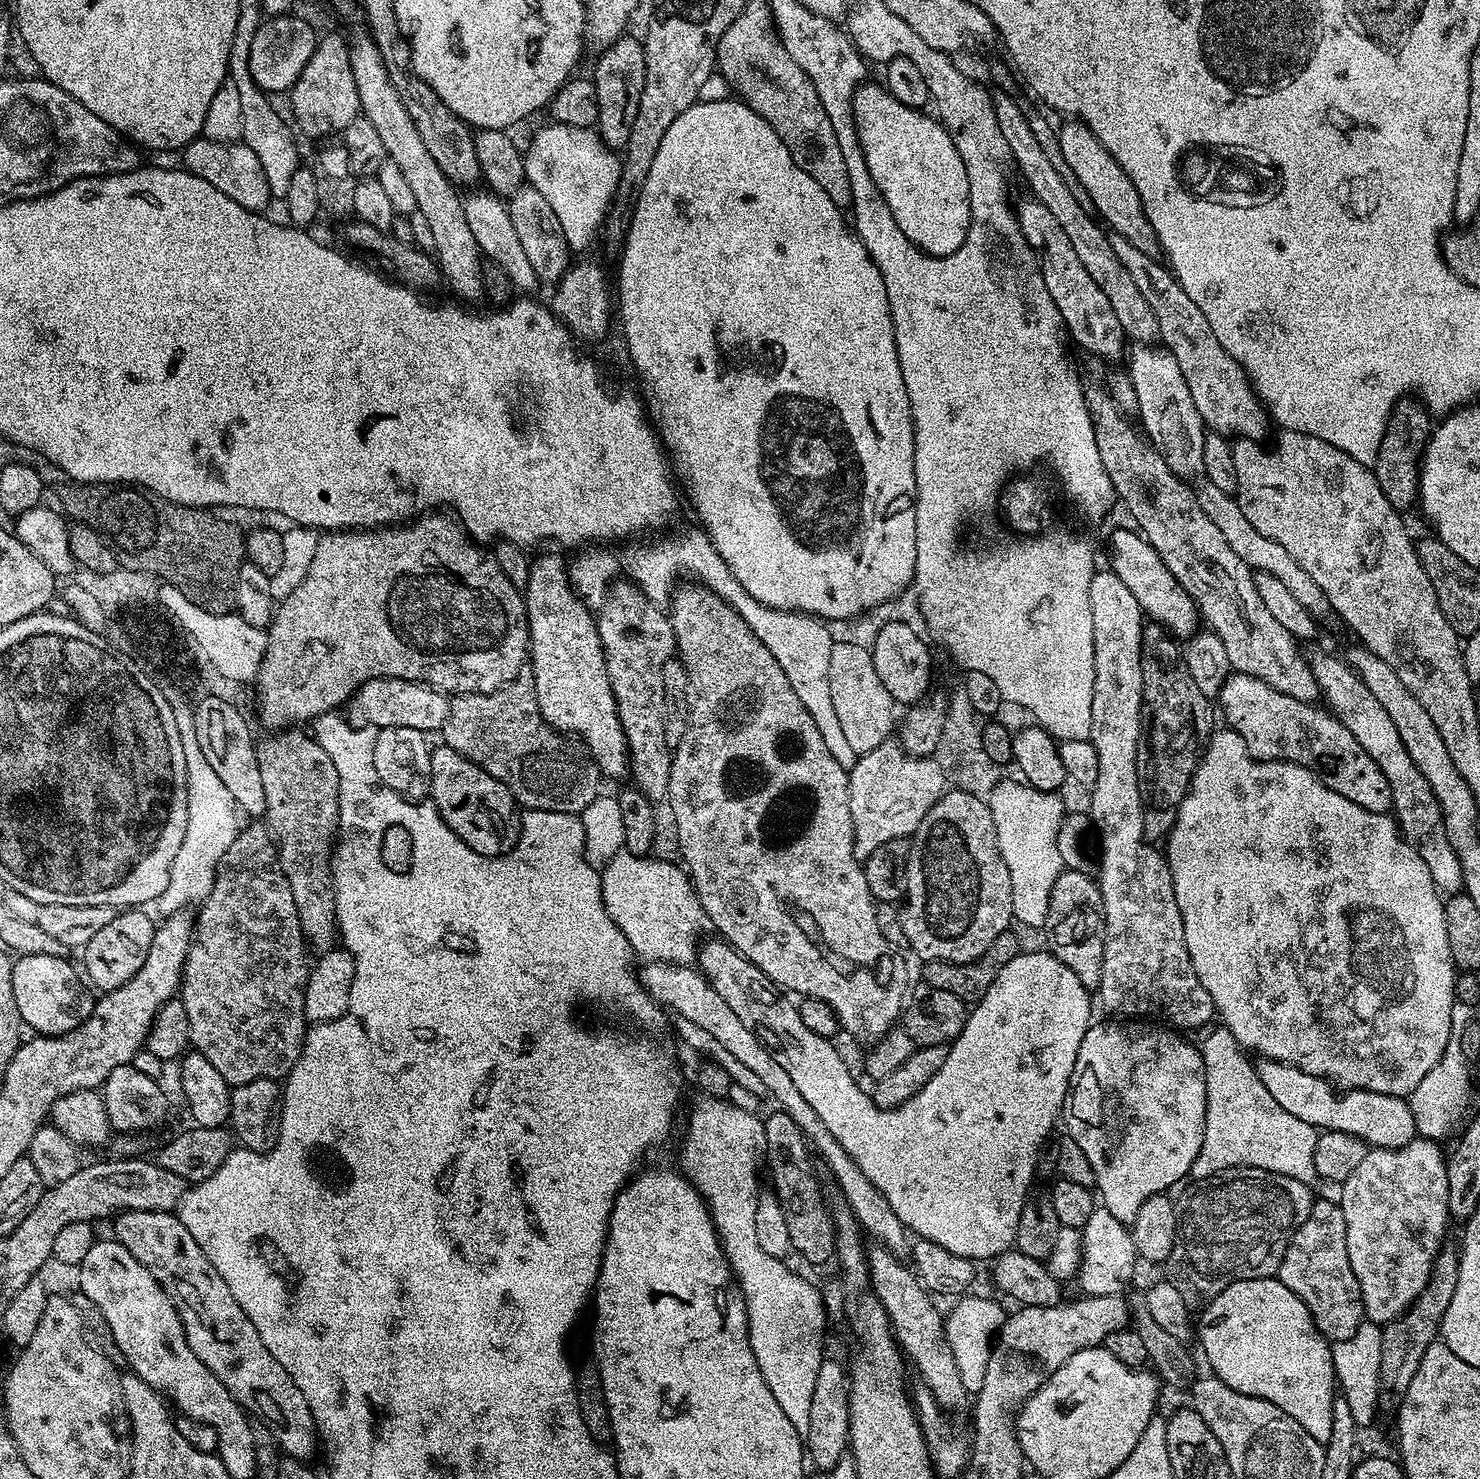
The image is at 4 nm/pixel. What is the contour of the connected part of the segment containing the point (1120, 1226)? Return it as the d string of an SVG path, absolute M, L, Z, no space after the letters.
M1097 1206L1082 1230L1081 1260L1078 1273L1080 1292L1086 1296L1118 1296L1132 1280L1138 1257L1129 1225L1118 1222L1110 1210Z

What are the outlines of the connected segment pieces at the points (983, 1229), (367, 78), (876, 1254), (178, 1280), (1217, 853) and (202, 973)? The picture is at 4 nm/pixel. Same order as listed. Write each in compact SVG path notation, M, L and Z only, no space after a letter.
M705 939L699 945L696 953L695 963L704 979L708 981L711 988L718 990L718 994L726 1002L726 1006L730 1006L730 1010L734 1010L734 1015L742 1021L742 1026L746 1026L746 1030L750 1030L758 1038L758 1042L762 1042L762 1046L766 1046L766 1050L774 1058L774 1062L778 1062L778 1066L782 1066L782 1070L786 1070L786 1074L790 1074L790 1079L793 1080L794 1087L801 1092L802 1098L806 1098L810 1102L810 1107L814 1110L814 1114L818 1114L818 1118L822 1118L826 1130L830 1130L830 1134L834 1134L834 1138L838 1138L842 1150L846 1150L846 1154L850 1154L850 1158L854 1158L858 1170L862 1170L862 1174L866 1174L866 1178L870 1178L870 1182L874 1182L874 1186L878 1186L878 1190L882 1190L886 1202L890 1202L894 1214L898 1214L898 1218L904 1223L909 1233L921 1240L937 1243L938 1246L942 1246L943 1250L948 1250L951 1254L960 1255L973 1262L991 1261L1011 1249L1016 1242L1018 1218L1022 1218L1022 1206L1028 1201L1028 1193L1034 1184L1035 1166L1040 1148L1045 1140L1053 1135L1052 1127L1061 1119L1064 1099L1068 1093L1068 1083L1074 1074L1074 1062L1078 1058L1078 1046L1082 1046L1082 1038L1086 1034L1088 1025L1094 1020L1092 1000L1088 997L1091 996L1090 989L1082 986L1082 982L1078 982L1078 974L1074 974L1074 970L1070 970L1070 966L1063 964L1058 957L1047 950L1041 950L1041 952L1024 950L1020 955L1010 958L1010 962L1006 962L1006 966L1002 966L1002 970L998 970L998 978L994 978L990 990L986 990L982 999L975 1001L974 1007L968 1013L966 1026L962 1026L962 1034L958 1034L958 1038L947 1045L946 1062L942 1062L938 1074L934 1074L934 1078L930 1078L930 1082L926 1082L926 1086L922 1086L922 1090L918 1090L918 1094L914 1094L914 1098L902 1102L897 1108L880 1108L872 1101L871 1095L867 1091L863 1092L856 1085L856 1080L852 1077L847 1062L840 1057L839 1050L834 1046L835 1043L831 1039L814 1034L802 1022L797 1005L791 1004L787 1000L789 997L786 995L785 989L775 984L762 970L758 970L758 966L754 966L754 962L750 962L727 940L715 939Z
M360 30L350 36L348 57L350 70L354 70L354 86L358 86L361 113L382 137L385 157L398 166L403 177L410 182L417 209L430 225L434 237L434 259L440 266L443 283L448 283L461 296L461 301L480 300L484 296L480 273L482 253L478 242L474 242L474 233L466 223L464 201L461 193L456 193L459 192L457 185L448 180L446 174L442 174L442 166L438 166L430 150L426 150L410 113L406 106L402 106L402 98L398 98L398 90L394 90L394 82L390 82L390 74L386 74L386 66L382 66L382 54L378 54L378 46L374 46L367 31Z
M872 1246L867 1249L867 1253L868 1279L872 1293L878 1298L878 1302L882 1302L888 1320L892 1323L892 1334L896 1337L896 1342L900 1345L903 1355L920 1371L920 1376L924 1379L921 1380L923 1387L932 1391L932 1396L939 1402L941 1408L953 1410L952 1408L962 1407L964 1399L969 1399L970 1394L962 1386L962 1374L958 1374L958 1362L954 1362L954 1350L950 1350L950 1342L946 1338L945 1317L936 1309L933 1294L920 1283L915 1271L905 1261L890 1254L890 1250Z
M130 1210L119 1213L114 1223L115 1243L126 1246L126 1250L130 1250L130 1254L138 1258L138 1262L142 1262L142 1266L146 1266L150 1274L154 1274L158 1286L162 1286L170 1302L174 1302L190 1350L194 1350L194 1354L198 1354L198 1358L214 1374L214 1378L218 1378L218 1382L222 1382L222 1386L230 1390L230 1398L234 1398L234 1402L238 1402L251 1419L260 1420L270 1430L284 1456L293 1456L301 1462L311 1461L311 1456L316 1452L316 1440L318 1444L318 1429L302 1390L298 1390L294 1378L290 1378L290 1374L282 1370L278 1358L274 1358L274 1354L266 1350L254 1322L250 1322L246 1310L238 1306L234 1294L230 1294L230 1286L226 1286L222 1274L214 1270L214 1262L210 1262L210 1258L202 1254L202 1246L198 1246L198 1242L194 1242L194 1234L190 1234L190 1230L182 1226L179 1215L154 1210Z
M1227 726L1221 727L1221 729L1221 732L1219 729L1213 731L1212 735L1209 736L1200 762L1196 765L1196 772L1188 784L1186 798L1182 798L1178 818L1166 837L1166 845L1168 844L1166 859L1174 882L1174 898L1178 902L1178 910L1182 914L1184 933L1186 934L1186 950L1190 954L1194 974L1198 974L1198 982L1202 982L1202 986L1206 986L1206 994L1210 994L1212 1007L1218 1020L1220 1016L1219 1023L1228 1028L1230 1034L1234 1034L1234 1038L1239 1042L1241 1049L1247 1050L1249 1053L1257 1052L1255 1055L1265 1060L1282 1062L1294 1066L1298 1070L1306 1070L1306 1074L1314 1074L1340 1090L1357 1088L1358 1090L1370 1090L1374 1094L1390 1094L1391 1096L1408 1098L1418 1086L1418 1082L1422 1081L1422 1078L1433 1069L1434 1064L1442 1058L1443 1051L1446 1050L1446 1044L1450 1039L1451 1010L1456 1004L1454 986L1456 985L1458 969L1450 954L1450 938L1446 938L1444 900L1436 884L1430 878L1430 870L1426 866L1426 862L1422 862L1422 858L1418 858L1418 850L1414 850L1405 842L1399 824L1391 815L1374 814L1370 810L1362 810L1362 806L1350 802L1350 798L1342 798L1342 794L1338 794L1338 790L1330 790L1330 786L1326 786L1313 772L1302 766L1291 764L1285 760L1256 760L1246 750L1246 742L1242 742L1242 738L1236 732Z
M260 822L249 824L249 828L241 827L230 842L230 850L216 867L210 894L199 905L200 913L195 913L192 945L178 993L186 1006L186 1018L190 1018L191 1047L202 1053L231 1086L258 1078L283 1081L298 1062L306 1035L303 996L310 960L304 957L306 941L298 922L298 906L294 906L290 882L280 869L278 845L271 831Z

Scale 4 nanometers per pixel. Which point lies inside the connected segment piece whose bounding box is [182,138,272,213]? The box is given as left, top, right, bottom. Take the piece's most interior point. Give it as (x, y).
(233, 168)

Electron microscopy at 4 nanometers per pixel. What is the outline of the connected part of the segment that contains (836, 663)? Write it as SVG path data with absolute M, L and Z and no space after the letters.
M837 639L830 650L830 696L834 698L834 710L838 714L838 723L850 742L857 757L866 755L870 750L882 746L893 735L898 724L898 705L893 700L890 690L882 686L882 678L878 678L878 670L874 666L874 658L867 647L855 644L852 640Z

